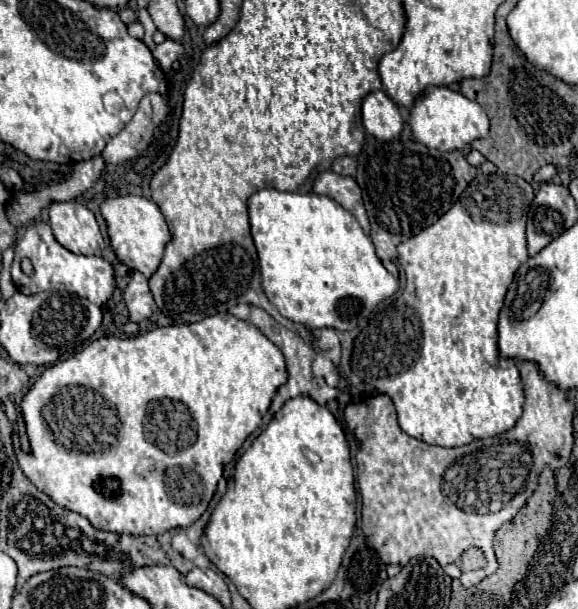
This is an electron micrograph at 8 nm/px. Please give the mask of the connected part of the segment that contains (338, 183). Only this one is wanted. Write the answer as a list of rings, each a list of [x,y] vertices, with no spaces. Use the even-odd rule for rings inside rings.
[[[322,171],[314,181],[314,193],[328,195],[330,199],[338,201],[344,209],[348,209],[358,219],[364,233],[370,233],[370,223],[362,203],[360,187],[352,177],[342,177],[334,171]]]

